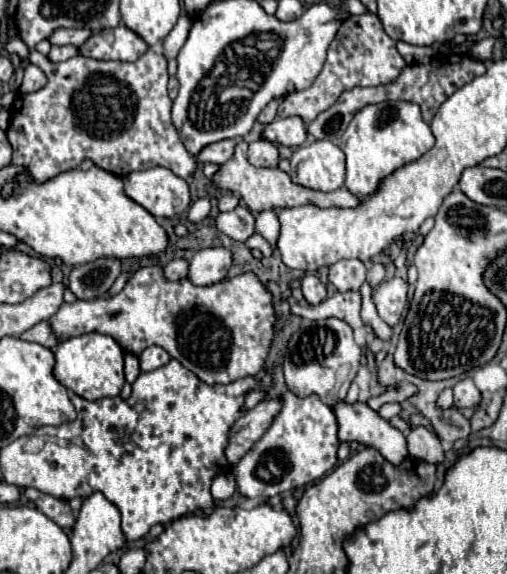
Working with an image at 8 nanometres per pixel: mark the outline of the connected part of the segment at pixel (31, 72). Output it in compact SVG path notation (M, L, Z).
M28 64L26 66L26 70L24 70L24 82L22 82L22 88L20 88L20 92L36 92L36 90L40 90L40 88L44 88L46 86L46 76L44 76L44 72L38 68L38 66L34 66L34 64Z

